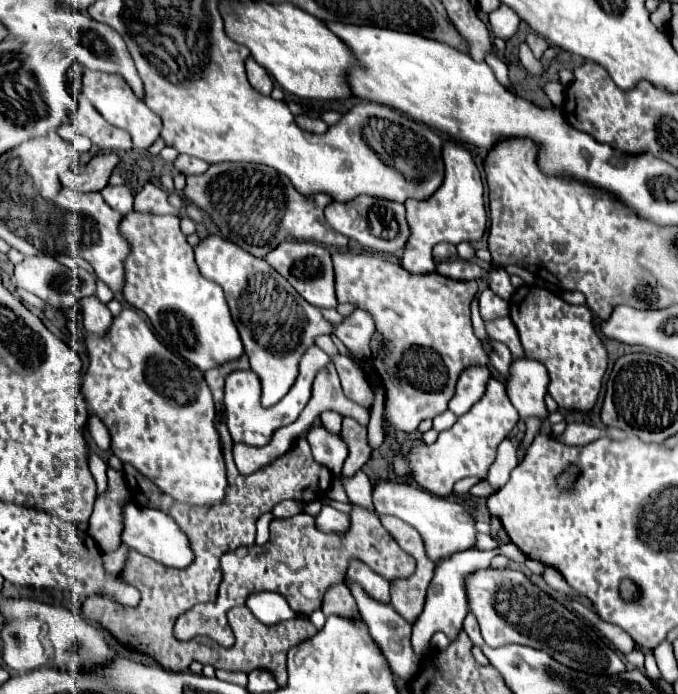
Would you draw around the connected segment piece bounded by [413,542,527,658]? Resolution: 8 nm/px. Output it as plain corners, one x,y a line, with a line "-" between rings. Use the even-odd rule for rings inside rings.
512,542
502,545
489,552
481,552
481,550
465,550
465,552
457,552
451,554
449,558
443,558
433,572
433,580
429,584
427,590
427,600
425,600
425,608
419,616
419,620
413,624
413,650
415,654
421,658
429,648
431,648
431,638
435,632
445,632
451,640
455,640
457,632
463,628
463,618
469,612
469,604
467,604
467,590
465,590
465,580
469,578
469,574
489,568
491,558
497,555
504,555
509,559
523,563
527,556
515,546

